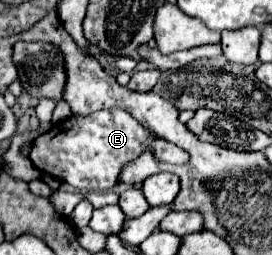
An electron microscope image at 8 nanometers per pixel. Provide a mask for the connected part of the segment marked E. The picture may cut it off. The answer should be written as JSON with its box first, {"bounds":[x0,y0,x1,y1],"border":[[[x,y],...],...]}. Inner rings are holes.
{"bounds":[29,109,187,191],"border":[[[103,109],[87,117],[71,115],[69,119],[55,123],[47,133],[35,139],[29,159],[39,171],[49,173],[59,181],[73,185],[75,189],[107,191],[117,185],[117,175],[123,165],[143,155],[145,151],[153,151],[153,157],[161,163],[187,163],[187,151],[169,141],[163,141],[161,137],[155,137],[149,133],[149,129],[143,129],[143,125],[139,125],[139,121],[135,121],[135,117],[131,117],[127,111]]]}

